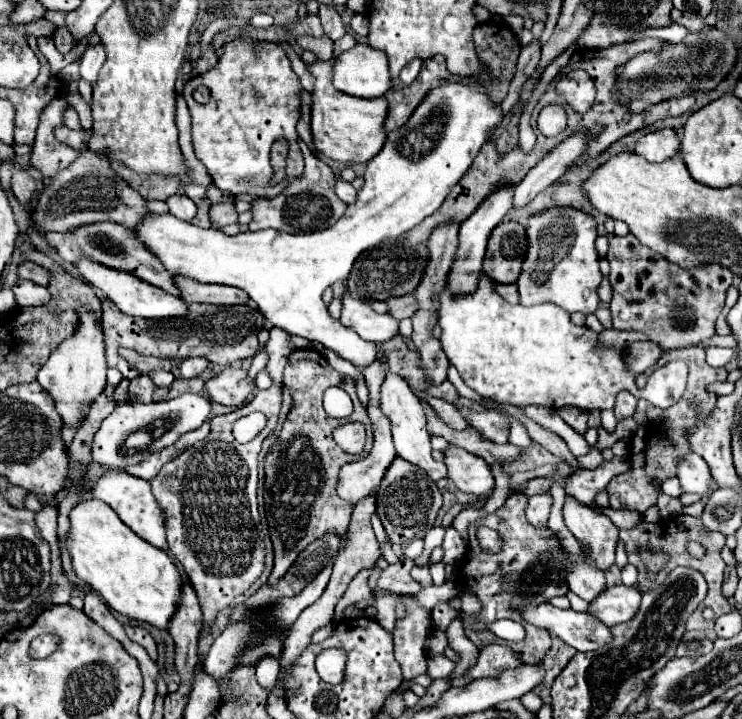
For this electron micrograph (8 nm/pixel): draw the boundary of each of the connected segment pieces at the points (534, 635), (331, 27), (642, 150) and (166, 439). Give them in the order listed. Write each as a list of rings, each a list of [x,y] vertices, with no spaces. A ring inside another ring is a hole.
[[[524,626],[524,628],[526,628],[526,638],[522,642],[504,642],[504,640],[498,642],[508,644],[514,652],[518,652],[524,658],[526,664],[540,662],[550,650],[550,634],[544,628],[536,626]]]
[[[320,4],[320,12],[318,12],[320,20],[322,20],[322,28],[324,28],[324,34],[330,36],[332,40],[338,40],[346,34],[344,30],[344,24],[342,24],[342,18],[340,14],[336,12],[334,6],[328,6],[328,4]]]
[[[662,128],[656,132],[648,132],[638,140],[634,148],[636,154],[644,156],[648,162],[664,162],[678,152],[680,138],[672,128]]]
[[[182,394],[172,400],[162,400],[162,402],[150,402],[150,404],[138,404],[138,402],[126,402],[126,404],[116,404],[114,412],[102,422],[100,430],[96,432],[94,444],[92,444],[92,460],[110,468],[126,468],[130,464],[142,462],[148,454],[158,452],[170,444],[174,444],[182,434],[200,428],[212,412],[212,402],[206,396],[200,394]],[[138,430],[150,432],[150,440],[146,448],[128,448],[126,438]]]

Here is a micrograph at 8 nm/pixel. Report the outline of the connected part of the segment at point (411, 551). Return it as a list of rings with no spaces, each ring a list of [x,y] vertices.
[[[414,538],[414,540],[404,548],[404,556],[416,560],[416,558],[422,554],[422,550],[424,550],[424,540],[422,540],[422,538]]]

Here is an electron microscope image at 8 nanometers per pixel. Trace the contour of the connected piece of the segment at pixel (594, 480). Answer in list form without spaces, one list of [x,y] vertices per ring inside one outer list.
[[[614,458],[612,462],[604,462],[596,470],[584,470],[580,474],[568,476],[564,490],[566,490],[566,494],[572,494],[580,502],[592,506],[596,494],[606,490],[610,478],[620,474],[620,472],[624,472],[626,468],[628,468],[628,460],[626,458]]]

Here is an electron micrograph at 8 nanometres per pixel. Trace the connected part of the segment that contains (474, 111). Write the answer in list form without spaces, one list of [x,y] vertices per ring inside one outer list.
[[[450,80],[430,90],[410,120],[388,134],[382,150],[366,164],[364,184],[358,190],[356,202],[348,204],[344,216],[328,230],[310,234],[258,230],[228,236],[222,230],[194,226],[172,212],[148,212],[142,224],[136,226],[134,238],[154,252],[170,274],[242,288],[272,326],[306,340],[316,340],[354,366],[366,366],[376,356],[374,344],[362,340],[354,330],[342,326],[342,322],[332,320],[322,302],[322,292],[334,282],[346,280],[364,250],[384,240],[396,240],[438,210],[480,148],[502,126],[502,120],[500,104],[490,100],[480,80]]]

